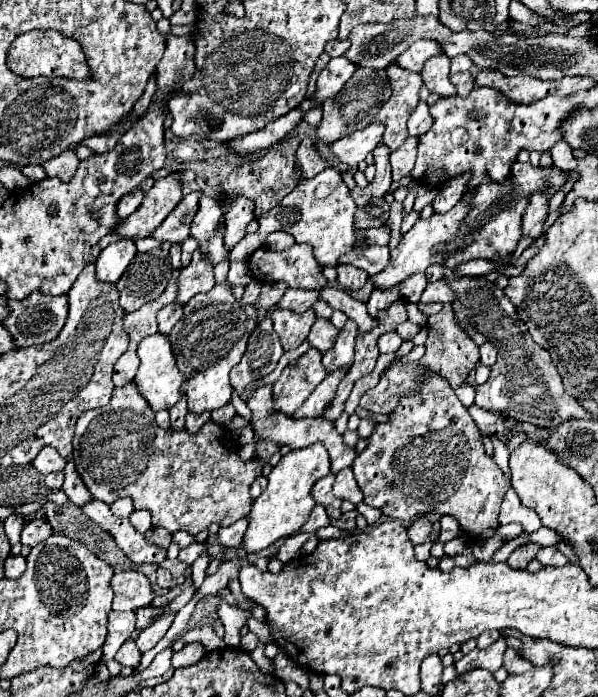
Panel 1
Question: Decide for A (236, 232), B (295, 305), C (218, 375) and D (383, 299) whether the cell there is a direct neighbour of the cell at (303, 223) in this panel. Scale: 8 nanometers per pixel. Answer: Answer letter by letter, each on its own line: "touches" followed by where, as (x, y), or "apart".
A: touches (239, 241)
B: apart
C: touches (238, 260)
D: apart

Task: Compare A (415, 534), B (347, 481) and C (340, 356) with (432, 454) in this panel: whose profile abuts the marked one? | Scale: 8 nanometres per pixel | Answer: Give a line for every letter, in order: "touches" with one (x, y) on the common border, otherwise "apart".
A: touches (417, 516)
B: touches (357, 483)
C: apart

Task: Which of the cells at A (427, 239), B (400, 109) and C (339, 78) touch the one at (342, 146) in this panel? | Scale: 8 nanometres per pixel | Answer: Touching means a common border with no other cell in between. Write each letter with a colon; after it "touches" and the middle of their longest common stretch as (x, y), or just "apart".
A: apart
B: touches (382, 130)
C: apart

